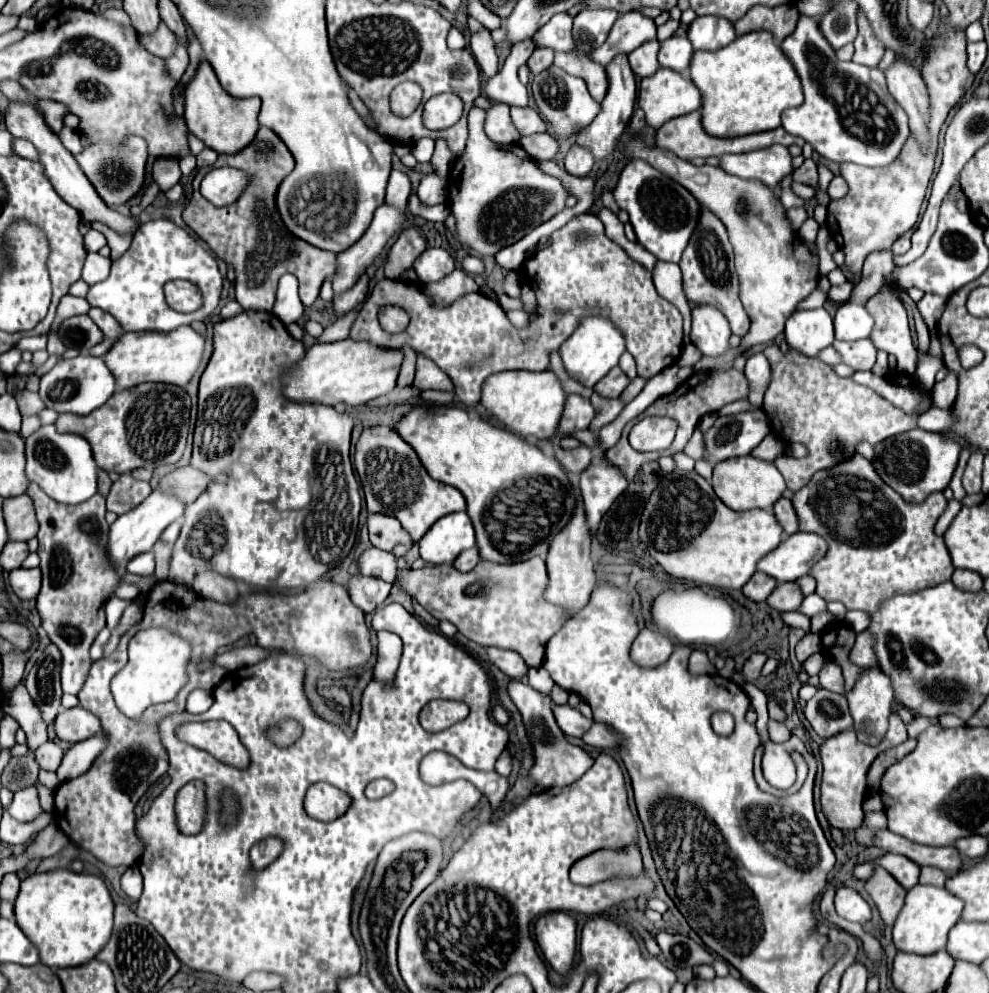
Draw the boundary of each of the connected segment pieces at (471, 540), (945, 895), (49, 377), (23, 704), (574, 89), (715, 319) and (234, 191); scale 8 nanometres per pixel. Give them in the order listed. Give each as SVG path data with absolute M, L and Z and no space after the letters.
M465 511L441 517L421 539L421 559L431 565L453 563L465 549L475 547L475 531Z
M915 885L907 893L905 905L893 925L893 943L895 943L897 951L915 953L915 955L929 955L929 953L945 949L947 933L959 921L961 911L963 911L963 901L959 897L951 895L945 887Z
M75 357L75 359L61 359L51 371L41 377L39 397L45 407L55 409L57 413L75 413L75 415L89 415L93 409L101 407L115 391L115 379L107 369L101 357Z
M19 683L3 701L1 707L7 715L11 715L21 729L27 733L27 745L31 751L35 751L39 745L47 741L47 723L43 721L43 715L39 713L39 707L29 697L23 683Z
M551 65L549 69L535 75L533 83L531 83L531 89L533 89L533 97L535 97L535 103L537 103L543 119L555 127L557 137L573 135L575 125L585 125L587 127L601 109L599 103L591 99L589 91L587 91L587 85L581 77L573 77L573 75L565 73L561 67L555 67L555 65Z
M693 305L691 317L691 343L697 345L703 355L721 355L729 349L729 321L715 305Z
M235 167L211 169L201 181L201 195L217 207L231 205L249 185L249 173Z

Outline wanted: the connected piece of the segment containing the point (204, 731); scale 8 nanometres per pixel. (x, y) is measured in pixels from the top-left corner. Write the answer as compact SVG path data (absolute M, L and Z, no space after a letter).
M192 721L203 723L187 723L179 727L177 735L195 747L209 752L219 761L245 769L249 765L249 753L241 745L235 729L228 722L220 721Z

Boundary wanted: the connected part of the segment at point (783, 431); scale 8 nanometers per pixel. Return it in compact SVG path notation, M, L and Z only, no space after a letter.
M777 345L765 347L765 357L771 365L771 381L765 391L763 409L771 419L771 427L785 443L803 443L809 449L805 459L787 459L785 455L775 459L791 491L801 489L815 471L829 469L851 457L859 439L875 445L915 427L915 415L903 413L865 385L837 377L833 369L819 359L807 359L795 351L783 355Z

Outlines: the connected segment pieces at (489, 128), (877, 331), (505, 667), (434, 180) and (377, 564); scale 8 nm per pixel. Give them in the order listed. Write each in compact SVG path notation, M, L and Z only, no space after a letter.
M495 103L487 111L485 133L489 135L489 139L493 139L497 143L517 143L521 137L509 117L509 107L503 103Z
M885 283L885 287L889 291L879 291L877 295L873 295L865 303L869 315L875 319L875 325L873 325L873 331L869 335L869 341L875 345L875 349L897 357L897 371L901 375L913 377L915 375L915 363L917 363L917 349L913 347L913 341L911 341L911 331L909 331L909 323L907 323L907 311L903 307L903 301L897 295L899 289L895 289L889 283Z
M491 647L491 649L487 649L487 655L489 655L489 661L495 663L511 679L521 679L529 671L523 657L519 653L515 653L515 651L505 651L505 649Z
M429 173L421 179L417 195L419 195L419 201L423 205L445 203L447 201L447 181L439 179L435 173Z
M369 547L357 559L357 567L359 567L359 575L371 575L393 583L397 573L397 557L377 547Z

